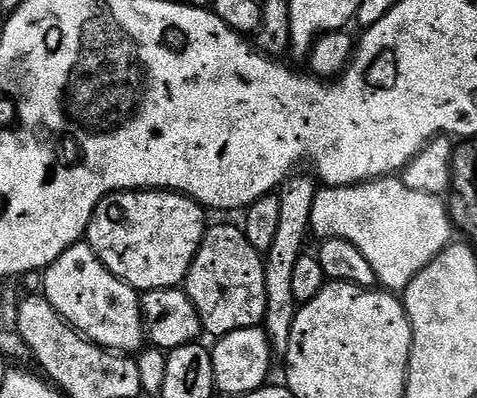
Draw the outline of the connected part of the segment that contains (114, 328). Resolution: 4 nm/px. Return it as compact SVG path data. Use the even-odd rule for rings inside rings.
M86 244L70 246L53 265L42 271L41 278L43 278L42 297L46 298L63 320L74 330L78 330L83 337L96 342L98 346L104 346L106 350L114 350L128 356L144 349L145 335L139 307L140 291L134 290L128 282L122 282L117 276L113 276L113 272L105 268L105 264L91 251L90 246Z

